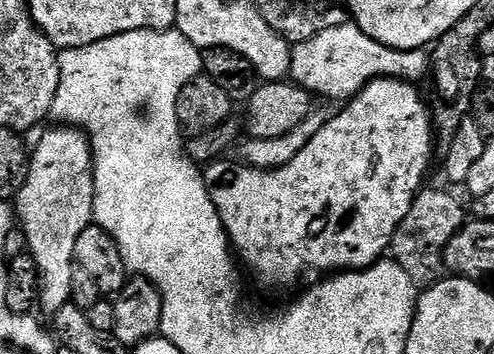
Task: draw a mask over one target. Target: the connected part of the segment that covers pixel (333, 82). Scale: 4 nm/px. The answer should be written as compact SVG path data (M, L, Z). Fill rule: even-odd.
M351 20L346 21L343 25L337 25L335 28L324 29L323 32L317 33L315 36L311 37L309 40L301 41L296 43L292 50L290 51L290 62L289 62L289 76L290 79L301 87L301 89L305 89L308 92L317 95L318 97L325 96L327 98L345 98L341 100L349 100L353 97L356 97L358 91L363 89L367 83L372 82L375 78L402 78L405 81L416 83L418 81L417 78L424 79L428 75L428 71L431 66L431 60L428 56L428 53L424 49L419 50L393 50L387 48L386 45L379 44L378 41L372 40L361 28L357 26L357 24Z

